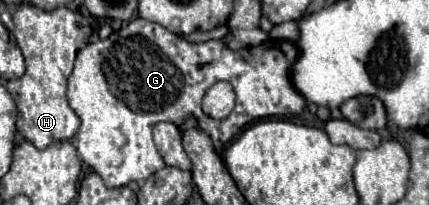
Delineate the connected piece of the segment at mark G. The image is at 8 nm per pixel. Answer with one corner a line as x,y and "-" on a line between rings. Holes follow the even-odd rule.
138,17
138,19
130,21
124,29
114,31
108,39
102,39
102,41
98,41
98,43
88,43
84,49
78,51
78,57
76,57
76,63
74,63
74,71
72,71
72,75
68,77
68,103
70,103
70,107
74,109
74,113
76,113
76,115
80,117
80,121
82,121
82,125
80,125
80,129
78,129
78,133
76,133
76,143
74,143
74,145
78,145
78,153
80,153
80,157
82,157
82,161
84,161
86,165
90,165
90,167
102,177
102,181
104,181
108,187
122,187
122,185
128,185
128,183
132,183
132,181
142,183
142,181
148,179
152,173
164,169
164,159
158,155
156,145
154,145
154,141
152,141
152,127
154,127
158,121
172,121
172,123
176,123
176,125
180,127
188,117
194,117
194,119
198,121
198,129
202,129
204,133
208,133
208,135
212,137
216,149
222,149
228,141
236,139
236,137
242,133
242,127
246,127
248,123
252,123
252,121
256,121
256,119
262,119
262,117
290,117
290,115
298,115
298,113
304,109
306,101
304,101
304,97
294,89
292,79
290,79
290,67
294,65
296,57
298,57
298,49
296,49
294,43
290,43
290,41
280,41
276,47
270,45
270,43
250,47
250,57
248,57
248,49
238,49
238,51
234,51
234,49
230,49
224,41
190,43
190,41
178,37
176,33
168,31
168,29
162,27
162,25
-
216,81
234,81
234,91
236,91
236,107
234,107
232,115
226,117
226,119
220,119
220,121
216,121
216,119
212,119
212,117
206,117
206,115
202,113
202,109
200,109
200,107
202,107
202,97
204,97
204,93
206,93

